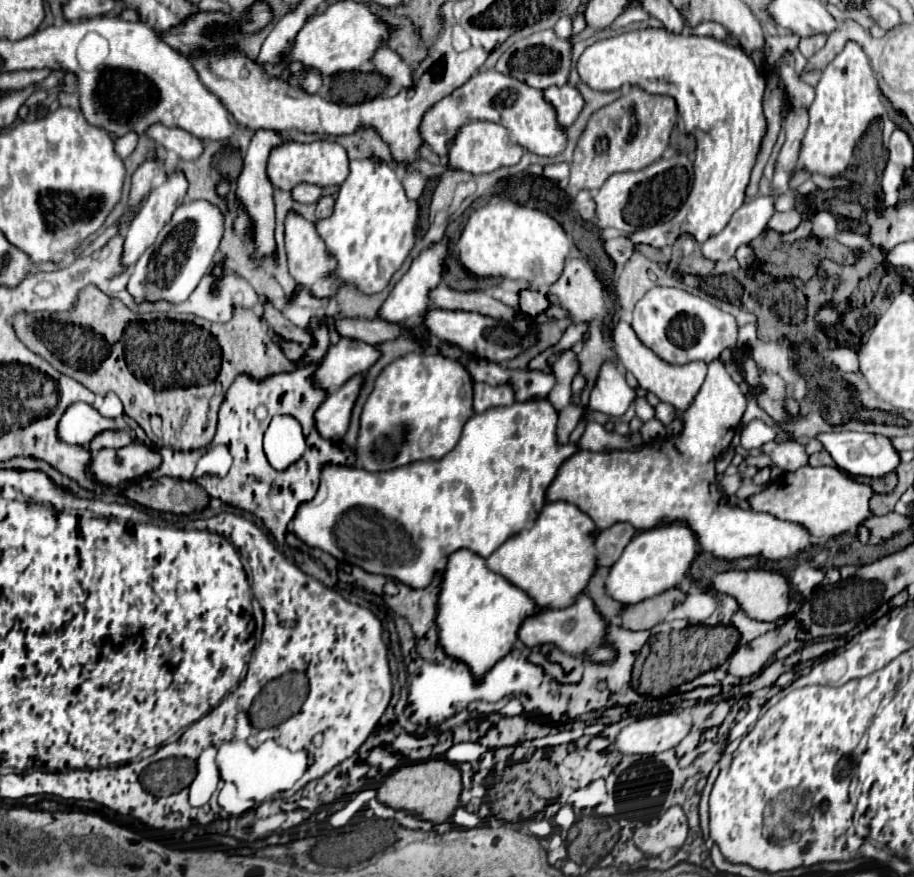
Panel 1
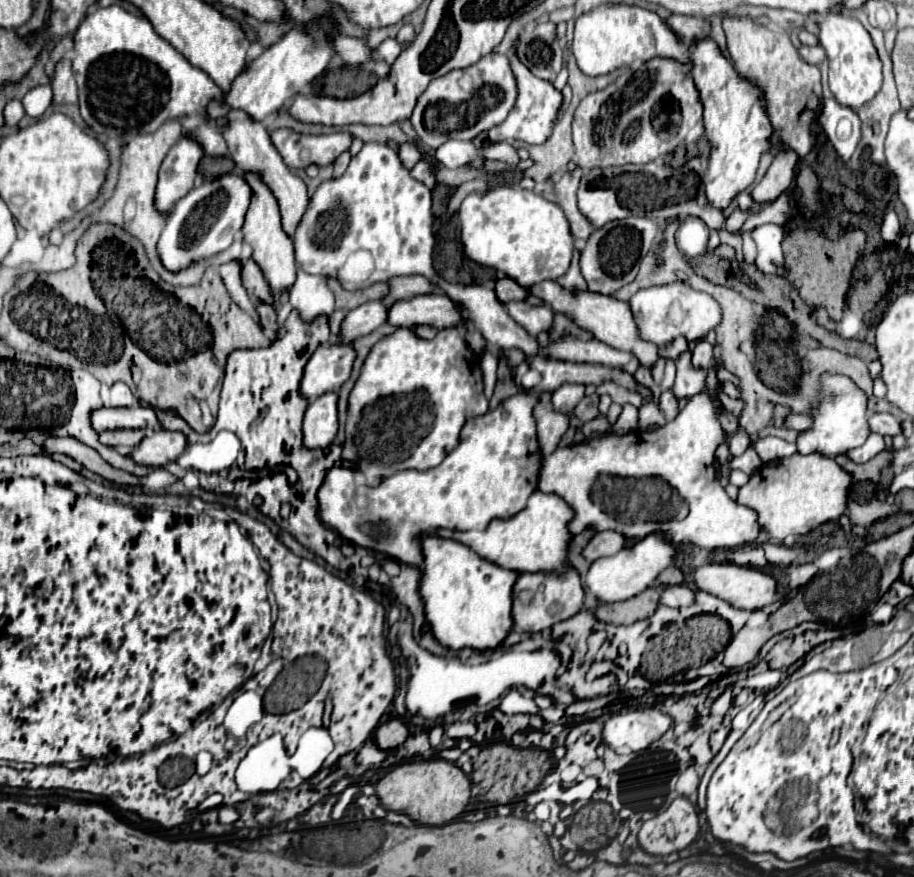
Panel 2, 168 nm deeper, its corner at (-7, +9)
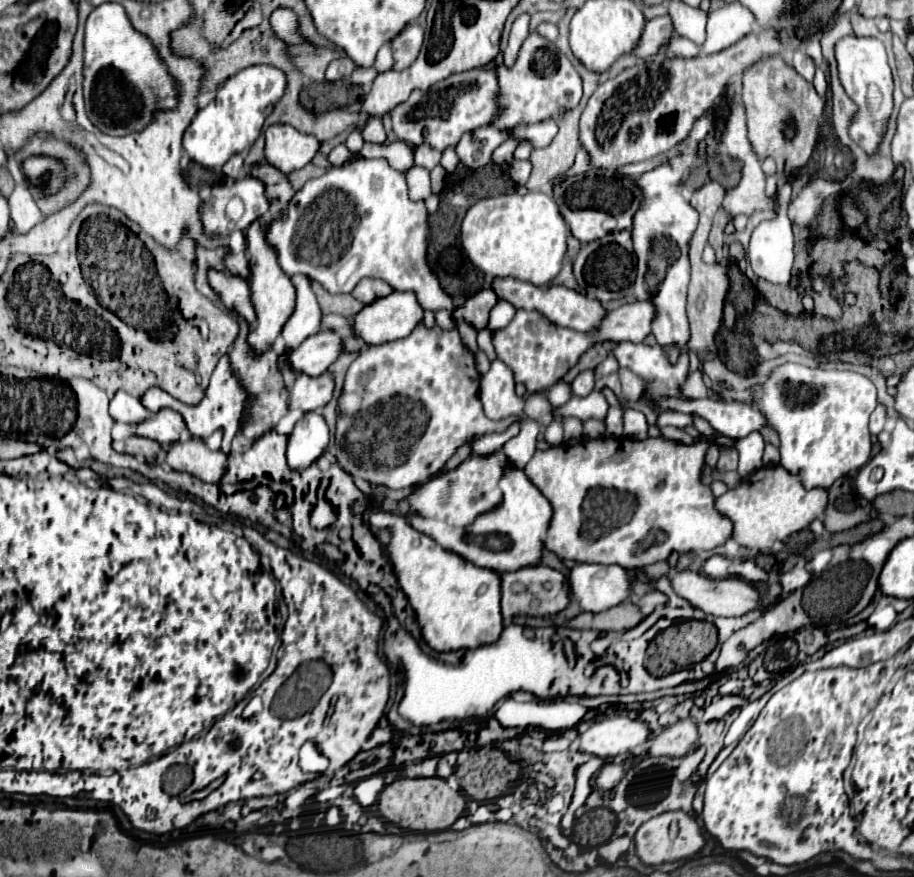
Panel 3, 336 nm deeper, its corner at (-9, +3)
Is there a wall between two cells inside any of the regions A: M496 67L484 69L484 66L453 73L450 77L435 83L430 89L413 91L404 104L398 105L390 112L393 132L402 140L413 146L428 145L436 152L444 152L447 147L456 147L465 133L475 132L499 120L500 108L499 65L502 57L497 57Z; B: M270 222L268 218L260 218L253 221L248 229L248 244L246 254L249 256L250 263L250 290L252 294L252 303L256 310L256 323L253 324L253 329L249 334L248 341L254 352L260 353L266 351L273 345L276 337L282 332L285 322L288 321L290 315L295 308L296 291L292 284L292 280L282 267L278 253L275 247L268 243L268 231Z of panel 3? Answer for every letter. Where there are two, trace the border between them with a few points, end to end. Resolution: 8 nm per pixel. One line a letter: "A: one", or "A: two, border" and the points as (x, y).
A: one
B: one

